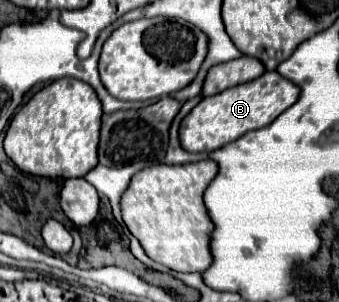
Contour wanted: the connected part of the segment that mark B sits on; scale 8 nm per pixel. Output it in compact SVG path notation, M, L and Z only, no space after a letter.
M264 72L260 78L228 88L216 96L202 98L200 104L182 120L180 142L188 152L214 152L250 130L258 130L274 122L300 96L300 88L284 80L278 72Z

